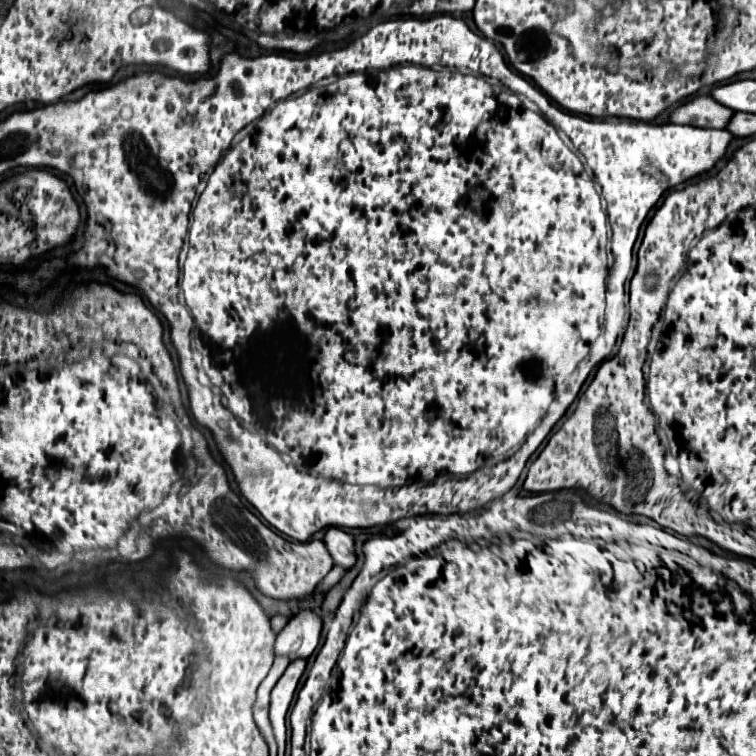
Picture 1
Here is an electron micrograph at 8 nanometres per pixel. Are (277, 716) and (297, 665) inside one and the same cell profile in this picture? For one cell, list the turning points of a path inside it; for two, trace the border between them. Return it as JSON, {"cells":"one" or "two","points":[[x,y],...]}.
{"cells":"one","points":[[286,690]]}

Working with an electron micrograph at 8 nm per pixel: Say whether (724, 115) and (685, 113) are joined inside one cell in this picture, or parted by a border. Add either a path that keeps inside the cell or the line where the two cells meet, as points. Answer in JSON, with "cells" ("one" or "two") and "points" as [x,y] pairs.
{"cells":"one","points":[[704,112]]}

